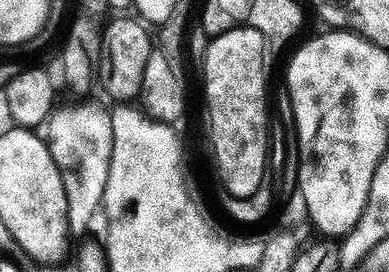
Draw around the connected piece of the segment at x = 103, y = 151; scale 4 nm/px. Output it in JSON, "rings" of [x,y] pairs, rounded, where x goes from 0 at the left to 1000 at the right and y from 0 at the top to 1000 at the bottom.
{"rings":[[[213,379],[183,408],[134,419],[116,456],[116,522],[147,621],[157,636],[157,680],[167,680],[172,743],[172,846],[185,868],[213,864],[260,776],[275,640],[290,548],[290,460],[285,412],[270,390]]]}

